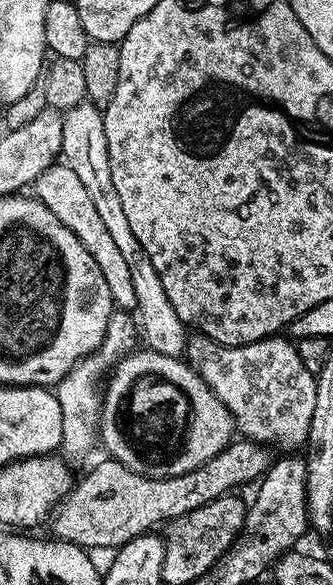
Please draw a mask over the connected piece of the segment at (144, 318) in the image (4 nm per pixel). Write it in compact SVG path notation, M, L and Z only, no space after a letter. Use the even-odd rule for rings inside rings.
M93 102L71 106L63 113L61 121L63 142L60 159L71 170L75 170L76 177L83 182L96 212L111 234L112 241L116 243L116 249L123 254L124 261L130 267L131 284L137 298L135 319L138 329L143 333L144 347L151 352L181 356L187 343L187 325L181 321L179 314L175 314L175 306L171 306L171 298L167 298L167 290L163 290L163 282L159 282L159 274L155 274L151 258L143 250L143 246L139 246L139 238L135 238L135 233L127 222L127 213L123 211L119 190L115 190L115 181L111 178L111 162L107 158L107 130L102 109Z

